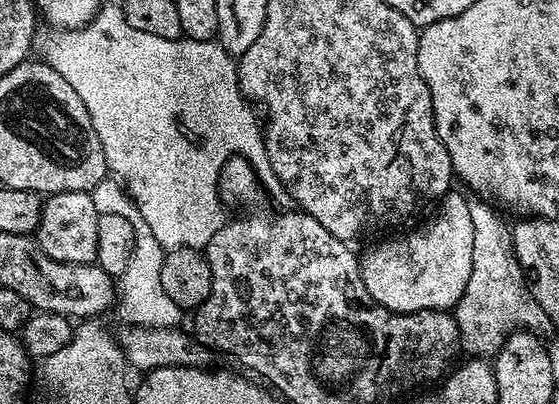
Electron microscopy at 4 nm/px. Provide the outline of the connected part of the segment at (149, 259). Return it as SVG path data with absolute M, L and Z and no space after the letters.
M110 175L100 183L96 183L96 187L89 190L89 195L92 203L96 203L98 213L124 215L124 219L128 219L128 223L134 225L134 250L128 267L116 281L116 289L120 294L120 305L122 301L123 322L126 325L147 325L153 329L172 329L181 326L184 310L176 303L172 303L172 299L168 299L168 295L160 283L160 267L164 256L162 244L156 239L156 235L152 235L152 227L148 227L148 223L144 223L144 215L140 215L134 198L126 192L121 181Z

